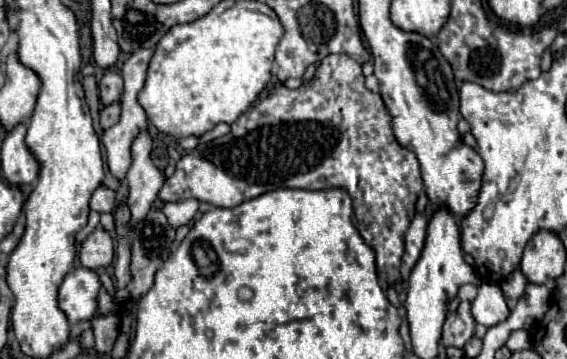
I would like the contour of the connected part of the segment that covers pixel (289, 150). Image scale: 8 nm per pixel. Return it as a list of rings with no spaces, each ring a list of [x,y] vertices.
[[[329,54],[317,68],[313,86],[301,86],[297,90],[289,90],[285,86],[277,88],[265,100],[257,102],[251,112],[247,110],[243,116],[239,116],[227,136],[199,144],[177,162],[177,168],[185,172],[187,188],[195,200],[221,208],[235,208],[245,200],[277,188],[325,190],[333,188],[335,182],[339,184],[341,179],[342,188],[355,199],[357,220],[361,220],[367,212],[367,220],[363,222],[363,236],[367,236],[367,244],[377,252],[375,256],[381,282],[387,286],[401,282],[399,266],[403,256],[403,236],[415,214],[415,202],[423,190],[419,162],[413,152],[395,140],[391,118],[383,106],[381,96],[365,88],[361,64],[357,64],[353,58],[347,58],[347,54]]]

